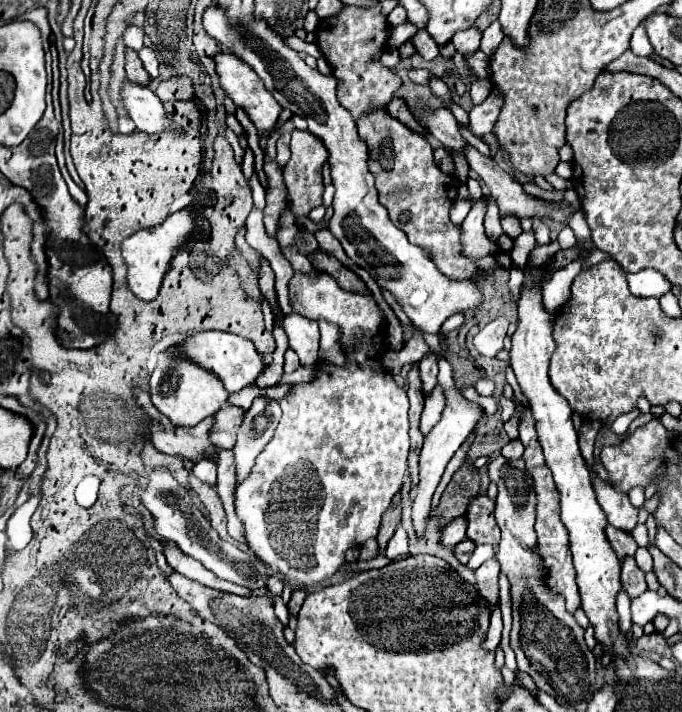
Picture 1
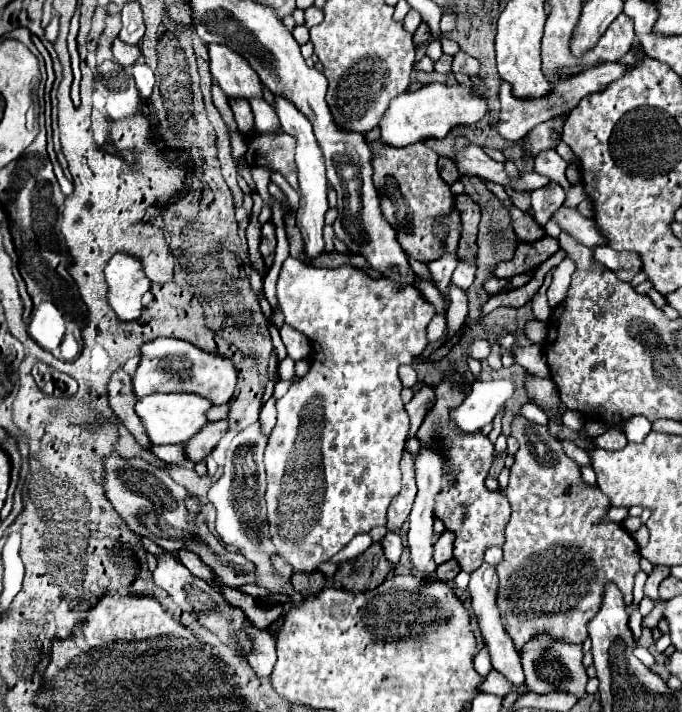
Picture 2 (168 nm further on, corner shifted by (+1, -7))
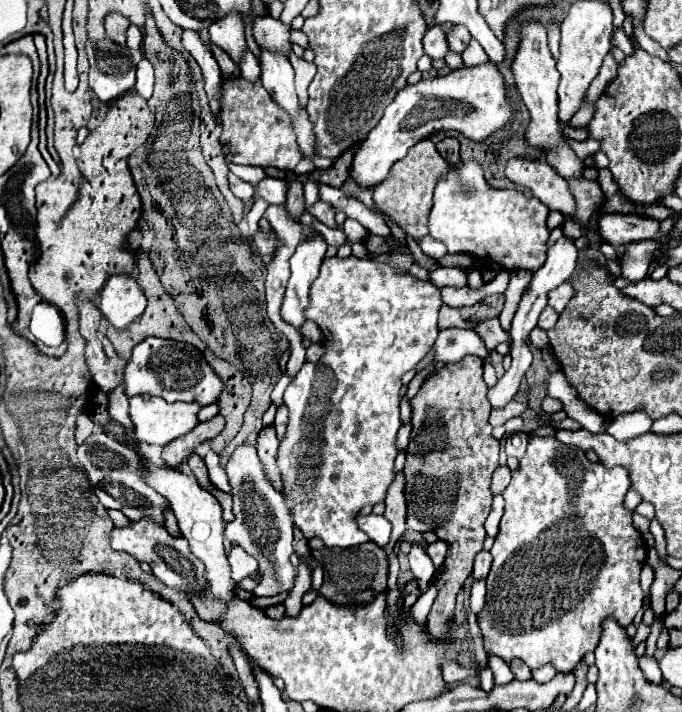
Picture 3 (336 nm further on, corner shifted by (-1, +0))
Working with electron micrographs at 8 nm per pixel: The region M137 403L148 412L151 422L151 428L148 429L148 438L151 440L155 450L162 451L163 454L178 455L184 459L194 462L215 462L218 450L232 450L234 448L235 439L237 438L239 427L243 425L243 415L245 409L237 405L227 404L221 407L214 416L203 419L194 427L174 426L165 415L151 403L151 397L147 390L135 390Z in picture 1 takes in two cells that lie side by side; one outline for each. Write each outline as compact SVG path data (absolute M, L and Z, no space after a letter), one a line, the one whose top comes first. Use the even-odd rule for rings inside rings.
M135 390L135 397L137 403L148 412L151 422L151 428L148 429L148 438L151 440L155 450L162 451L163 454L178 455L184 459L189 459L194 462L215 462L219 448L215 447L211 442L211 428L214 427L215 419L213 416L203 419L202 422L197 423L194 427L180 427L174 426L165 415L158 411L158 409L151 403L151 397L147 390Z
M227 404L221 407L213 418L214 427L211 428L211 442L219 450L232 450L237 438L239 427L243 425L245 409L237 405Z

